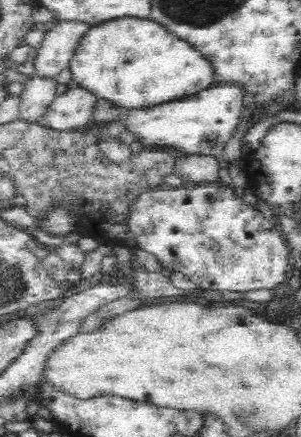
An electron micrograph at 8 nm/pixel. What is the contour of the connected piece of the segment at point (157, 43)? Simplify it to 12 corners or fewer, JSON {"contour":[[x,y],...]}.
{"contour":[[141,18],[97,25],[68,66],[123,109],[216,83],[200,51]]}

